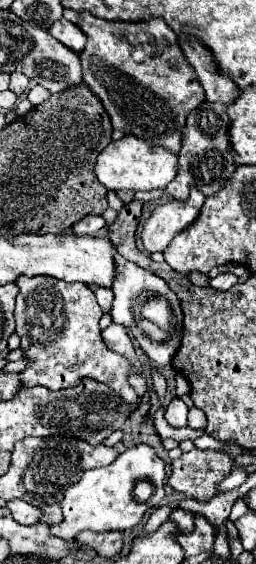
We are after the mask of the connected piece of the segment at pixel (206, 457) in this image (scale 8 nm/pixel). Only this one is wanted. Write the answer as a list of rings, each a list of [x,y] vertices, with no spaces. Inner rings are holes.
[[[190,450],[172,460],[168,486],[204,504],[220,494],[218,484],[230,474],[232,458],[218,450]]]

